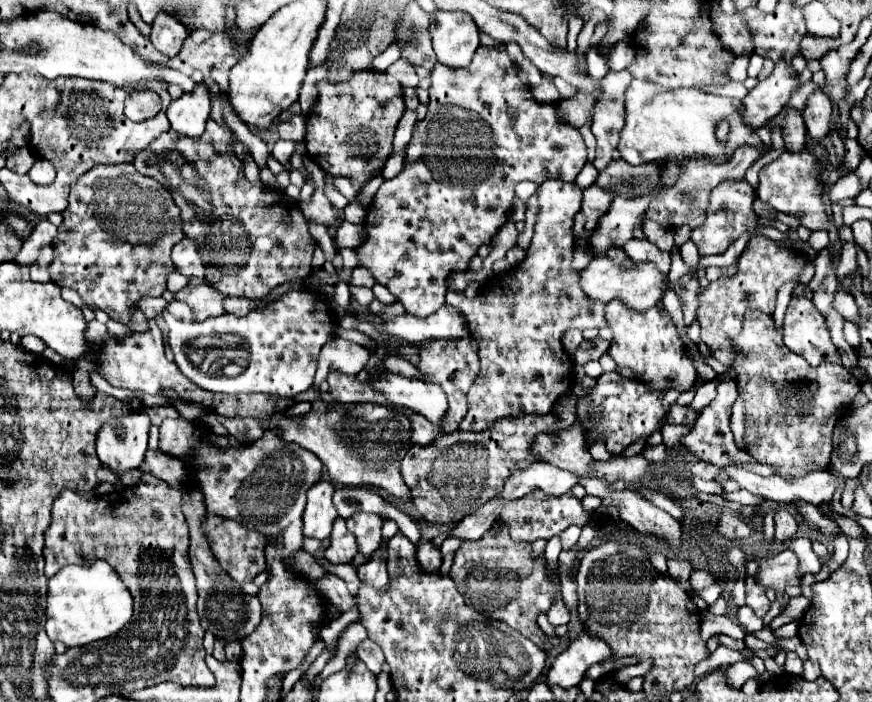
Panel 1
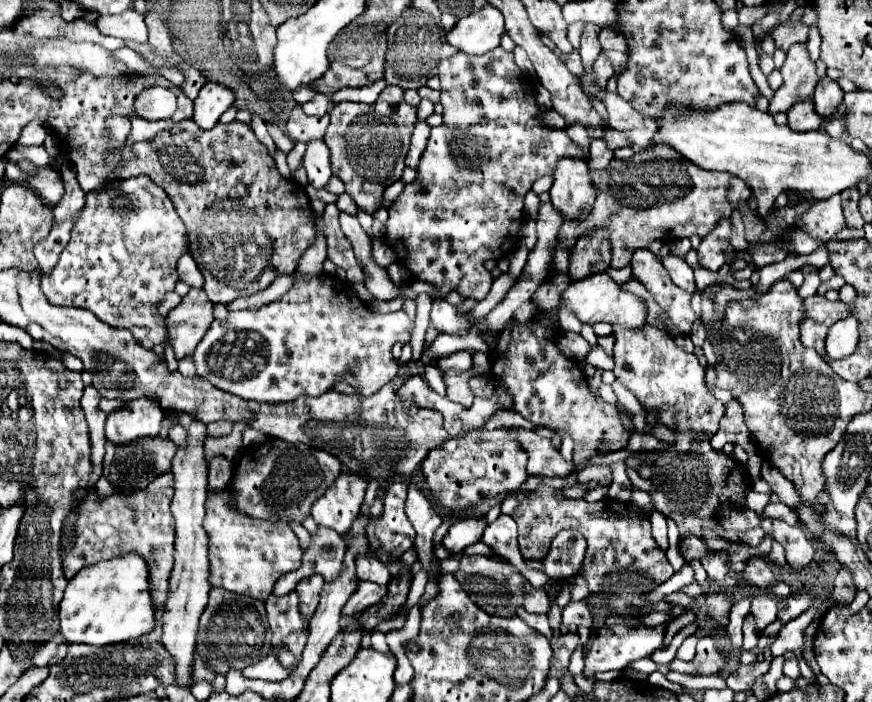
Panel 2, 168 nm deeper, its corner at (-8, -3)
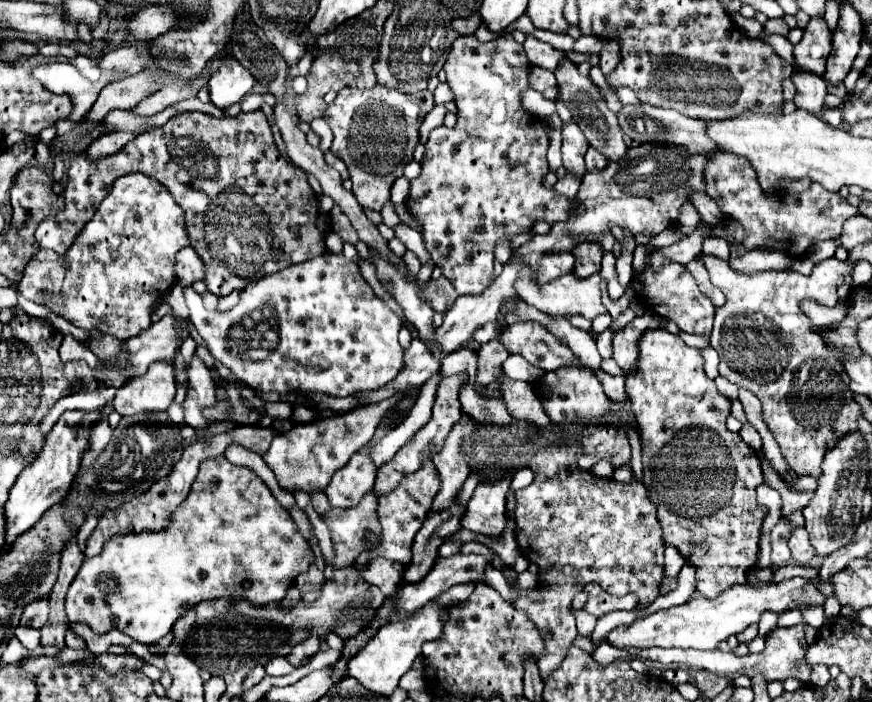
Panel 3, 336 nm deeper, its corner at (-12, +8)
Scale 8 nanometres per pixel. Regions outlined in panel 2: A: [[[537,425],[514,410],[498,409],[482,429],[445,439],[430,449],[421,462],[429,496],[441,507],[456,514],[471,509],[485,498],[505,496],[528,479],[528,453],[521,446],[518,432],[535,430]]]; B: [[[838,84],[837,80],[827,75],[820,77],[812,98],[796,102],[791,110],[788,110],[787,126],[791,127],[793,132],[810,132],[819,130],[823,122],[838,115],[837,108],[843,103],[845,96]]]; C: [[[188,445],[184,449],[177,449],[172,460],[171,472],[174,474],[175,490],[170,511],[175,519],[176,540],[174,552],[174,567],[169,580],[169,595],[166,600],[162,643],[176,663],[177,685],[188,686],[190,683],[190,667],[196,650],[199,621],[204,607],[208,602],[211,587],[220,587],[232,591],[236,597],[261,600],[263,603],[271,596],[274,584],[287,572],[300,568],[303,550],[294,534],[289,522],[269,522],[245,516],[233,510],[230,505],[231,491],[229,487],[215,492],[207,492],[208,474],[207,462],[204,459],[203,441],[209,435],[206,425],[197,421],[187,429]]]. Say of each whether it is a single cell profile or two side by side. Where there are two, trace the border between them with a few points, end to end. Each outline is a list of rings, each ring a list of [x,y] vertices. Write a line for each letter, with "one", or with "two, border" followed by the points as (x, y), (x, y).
A: two, border (520, 429), (513, 425), (507, 427), (500, 425), (492, 429), (477, 430)
B: two, border (812, 99), (812, 108), (824, 121)
C: two, border (207, 492), (204, 502), (202, 526), (208, 539), (208, 583), (211, 586)

